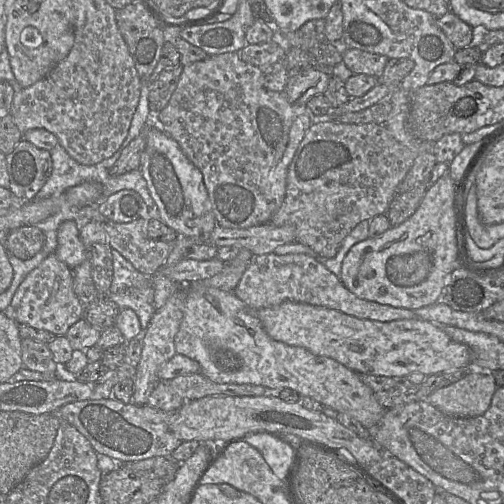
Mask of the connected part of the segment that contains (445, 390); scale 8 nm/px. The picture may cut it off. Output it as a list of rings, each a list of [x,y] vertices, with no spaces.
[[[474,370],[462,379],[440,388],[426,401],[451,417],[475,417],[484,414],[497,389],[494,371]]]

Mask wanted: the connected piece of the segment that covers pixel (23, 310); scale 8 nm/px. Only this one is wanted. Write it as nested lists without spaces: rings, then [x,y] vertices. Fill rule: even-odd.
[[[55,253],[45,258],[19,285],[10,303],[13,320],[35,329],[63,336],[84,316],[85,305],[73,290],[72,270]]]

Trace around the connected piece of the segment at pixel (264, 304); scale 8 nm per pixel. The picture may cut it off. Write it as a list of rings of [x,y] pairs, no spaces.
[[[272,252],[254,256],[234,293],[254,311],[273,307],[284,301],[293,301],[327,307],[359,319],[380,322],[417,317],[412,309],[393,307],[359,298],[347,289],[334,273],[306,254],[277,255]]]

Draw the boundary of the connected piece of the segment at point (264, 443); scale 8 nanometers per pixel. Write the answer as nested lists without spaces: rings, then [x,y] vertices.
[[[268,432],[249,433],[242,439],[257,449],[273,473],[284,481],[292,461],[294,448],[289,443]]]

